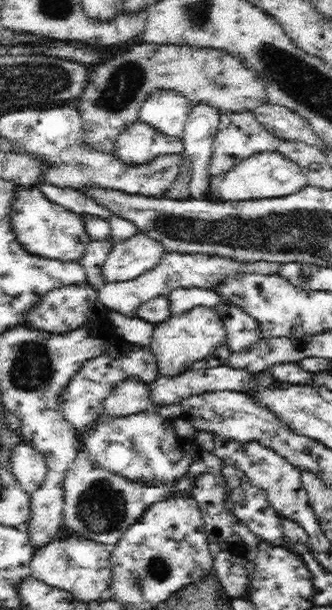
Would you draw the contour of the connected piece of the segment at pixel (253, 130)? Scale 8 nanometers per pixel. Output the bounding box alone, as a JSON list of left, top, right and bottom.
[210,111,281,176]

